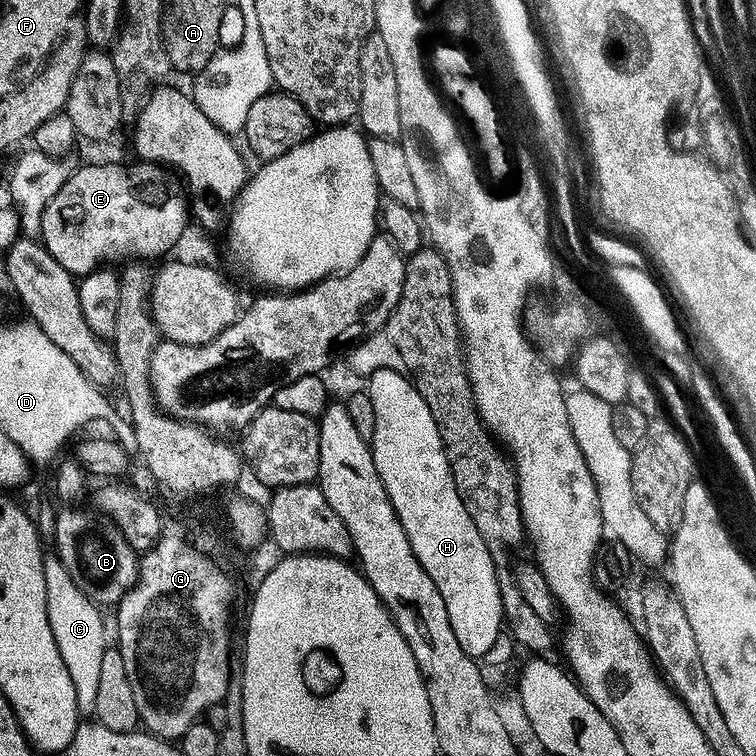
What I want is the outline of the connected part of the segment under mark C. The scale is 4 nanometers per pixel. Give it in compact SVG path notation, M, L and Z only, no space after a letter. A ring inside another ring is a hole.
M45 555L44 573L46 574L46 610L50 618L50 630L54 630L54 642L58 642L62 662L66 662L66 670L70 670L70 682L74 682L81 713L95 713L98 685L102 674L102 658L110 646L109 625L108 628L104 625L102 614L104 612L79 588L59 556Z

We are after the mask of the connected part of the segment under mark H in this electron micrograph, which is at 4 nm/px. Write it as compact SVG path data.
M392 370L376 371L369 377L368 384L368 393L377 416L371 446L379 477L407 532L415 557L430 578L434 578L434 586L438 586L438 594L442 594L442 602L446 602L446 614L450 614L450 626L454 626L454 638L458 638L458 646L462 646L462 650L466 650L466 654L470 654L473 660L483 661L483 656L495 650L500 640L500 631L503 633L506 628L500 572L492 552L454 486L453 471L450 470L437 423L426 400L418 394L416 385L407 375Z

